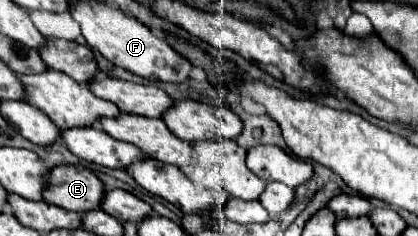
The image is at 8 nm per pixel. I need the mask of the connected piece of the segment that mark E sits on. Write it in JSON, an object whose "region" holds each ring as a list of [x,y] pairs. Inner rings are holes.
{"region":[[[59,165],[49,171],[49,189],[45,201],[67,211],[87,213],[99,209],[105,195],[105,187],[99,177],[75,165]]]}

